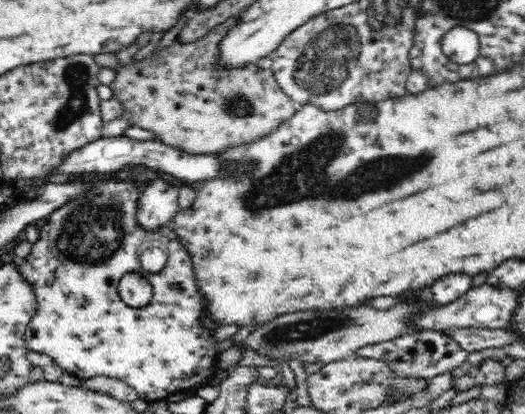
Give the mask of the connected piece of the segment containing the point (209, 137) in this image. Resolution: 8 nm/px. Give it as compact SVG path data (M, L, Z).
M230 17L200 40L185 45L173 44L169 48L153 52L138 64L130 62L132 55L139 49L136 43L120 49L116 53L120 61L115 68L116 79L111 83L111 87L113 96L124 105L122 117L129 120L133 126L155 132L158 141L190 154L221 153L234 146L252 144L254 140L272 134L283 122L291 119L298 112L298 105L280 88L271 69L248 66L231 71L214 71L218 42L234 24L236 17Z

